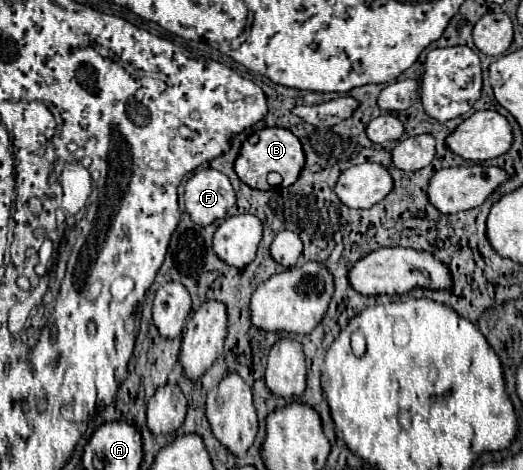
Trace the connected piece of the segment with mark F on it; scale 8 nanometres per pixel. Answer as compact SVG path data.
M204 169L192 175L186 183L184 199L186 211L200 227L224 219L236 203L230 179L216 169Z

